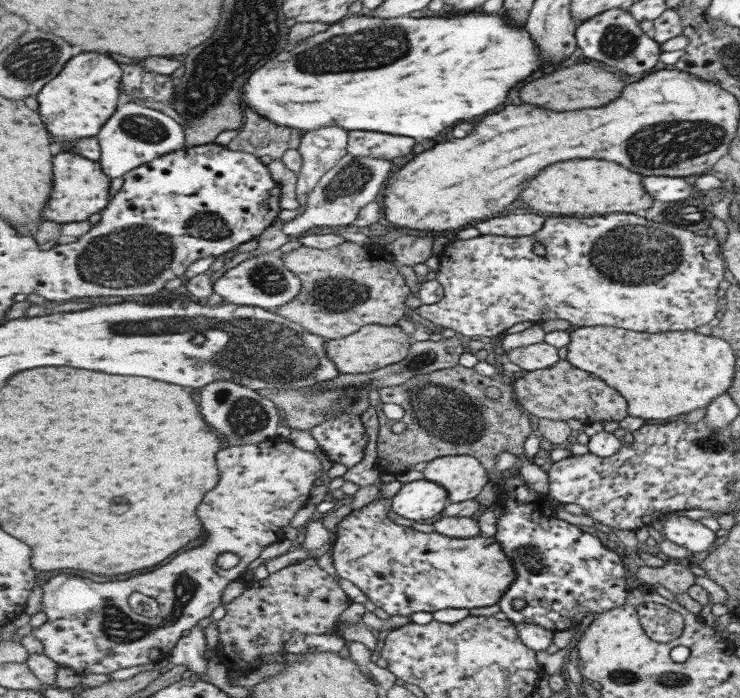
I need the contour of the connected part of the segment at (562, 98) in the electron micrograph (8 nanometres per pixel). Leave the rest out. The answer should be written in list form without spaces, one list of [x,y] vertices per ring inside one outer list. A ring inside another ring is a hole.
[[[577,63],[558,71],[545,73],[541,78],[529,81],[519,92],[523,105],[525,102],[543,106],[555,112],[579,111],[587,108],[601,108],[613,100],[619,99],[626,91],[627,74],[615,74],[598,65]]]

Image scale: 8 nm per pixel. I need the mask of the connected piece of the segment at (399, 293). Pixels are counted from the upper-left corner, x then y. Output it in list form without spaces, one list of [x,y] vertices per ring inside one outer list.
[[[345,241],[329,249],[302,245],[287,254],[276,253],[297,276],[303,276],[303,292],[299,292],[299,300],[295,302],[297,306],[303,304],[301,308],[305,308],[305,312],[313,312],[313,318],[289,318],[289,320],[301,324],[309,332],[327,339],[342,339],[355,334],[369,324],[395,326],[399,324],[401,318],[405,318],[407,298],[411,296],[411,288],[405,276],[399,272],[398,262],[393,253],[386,248],[376,246],[374,242],[363,245]]]

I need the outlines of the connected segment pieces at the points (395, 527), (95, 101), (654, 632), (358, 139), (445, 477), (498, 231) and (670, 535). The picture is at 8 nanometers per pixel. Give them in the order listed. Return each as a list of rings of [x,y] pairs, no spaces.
[[[377,497],[371,504],[349,513],[341,521],[341,524],[337,526],[337,538],[333,544],[332,559],[338,575],[343,579],[355,583],[358,588],[361,588],[376,607],[383,609],[389,615],[411,616],[415,612],[430,612],[434,614],[437,611],[445,610],[445,608],[483,608],[483,606],[495,606],[511,589],[512,584],[516,582],[518,570],[514,565],[514,561],[507,555],[505,549],[503,549],[503,545],[499,543],[499,539],[495,537],[495,534],[487,538],[479,535],[473,538],[452,539],[450,536],[445,536],[443,533],[435,530],[430,533],[419,532],[419,530],[413,530],[411,527],[397,524],[397,522],[393,522],[389,518],[389,510],[391,509],[390,500]]]
[[[87,52],[69,60],[67,68],[51,80],[38,96],[39,113],[50,134],[56,151],[74,152],[79,140],[97,137],[122,103],[123,68],[113,58]]]
[[[655,603],[643,604],[638,608],[639,620],[650,638],[659,643],[669,643],[682,634],[682,616]]]
[[[353,130],[349,134],[348,154],[355,157],[372,157],[392,161],[394,158],[417,152],[419,146],[415,146],[415,142],[417,139],[410,136]]]
[[[459,455],[459,456],[442,456],[441,458],[431,460],[423,470],[424,478],[442,484],[449,491],[452,503],[462,503],[475,499],[483,488],[489,484],[489,474],[483,466],[482,461],[476,456]]]
[[[503,214],[495,219],[479,222],[475,224],[475,228],[481,235],[533,236],[544,228],[547,217],[539,214]]]
[[[672,513],[659,520],[662,528],[659,532],[664,538],[689,550],[695,557],[709,553],[715,542],[715,533],[701,522]]]

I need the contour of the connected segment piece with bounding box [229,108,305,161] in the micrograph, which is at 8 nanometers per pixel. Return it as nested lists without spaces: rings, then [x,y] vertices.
[[[247,108],[247,124],[243,132],[231,142],[229,148],[251,152],[254,156],[268,156],[271,160],[282,161],[285,152],[298,149],[302,144],[303,130],[287,130],[277,124],[249,112]]]

